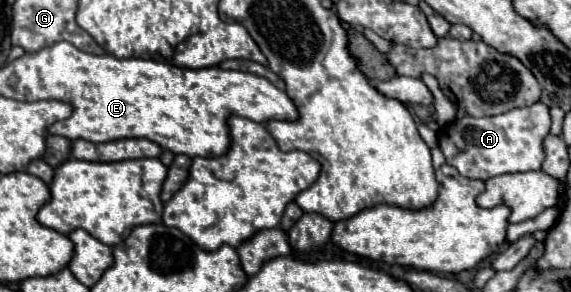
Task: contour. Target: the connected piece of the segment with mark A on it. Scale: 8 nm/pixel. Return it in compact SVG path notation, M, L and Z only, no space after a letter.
M544 103L512 109L494 117L462 117L454 119L438 131L438 145L446 163L456 167L460 175L470 179L490 179L504 173L540 171L544 161L542 139L550 133L550 113Z

